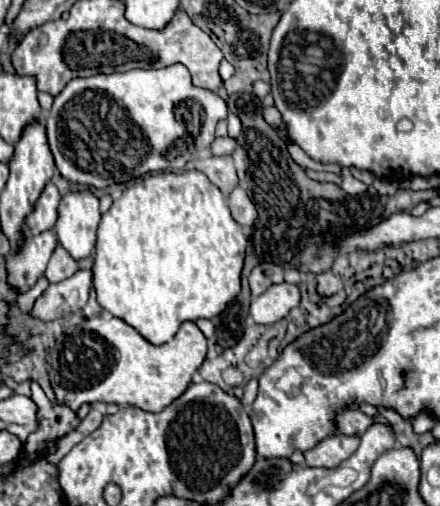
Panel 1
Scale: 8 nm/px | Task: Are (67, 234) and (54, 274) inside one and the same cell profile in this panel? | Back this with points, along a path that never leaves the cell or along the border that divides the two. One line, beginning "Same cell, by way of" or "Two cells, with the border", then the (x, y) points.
Two cells, with the border (59, 244), (76, 261), (79, 261)

